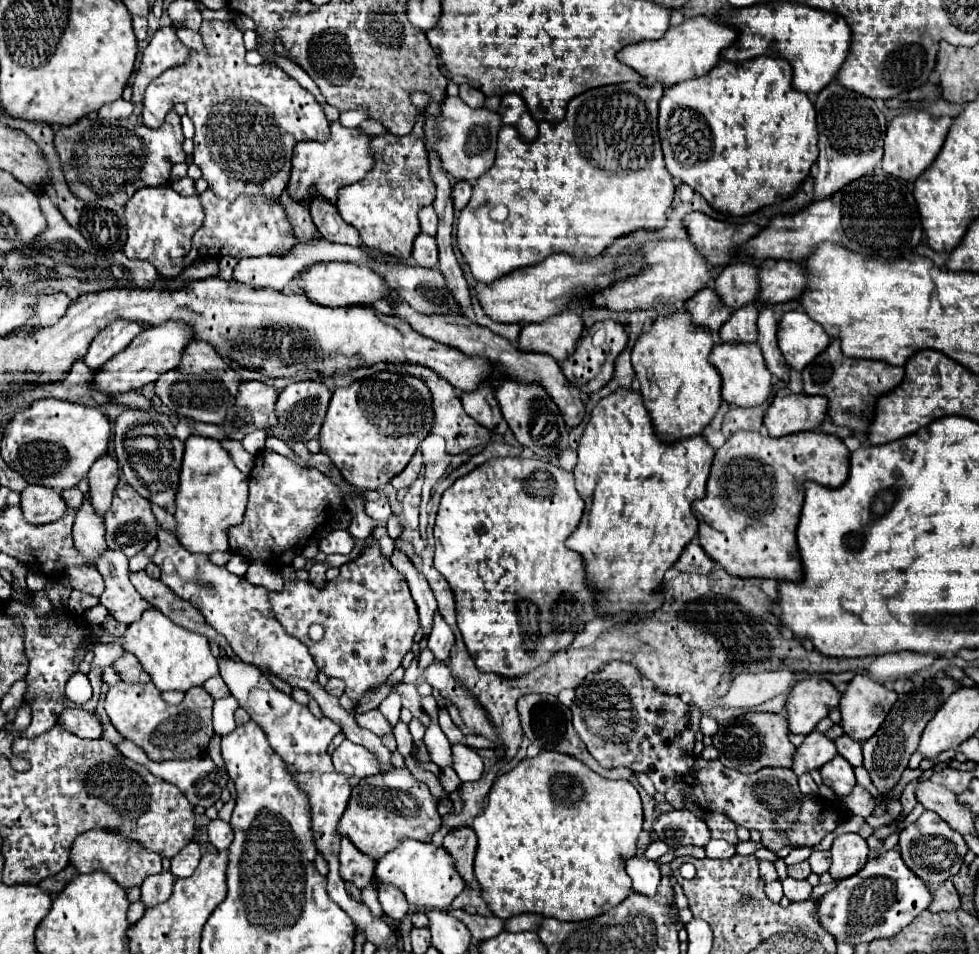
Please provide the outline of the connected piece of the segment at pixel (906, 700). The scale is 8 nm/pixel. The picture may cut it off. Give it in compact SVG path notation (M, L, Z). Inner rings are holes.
M939 675L939 677L927 679L921 687L915 687L907 695L901 695L895 701L895 705L891 707L889 715L885 717L885 723L877 729L877 733L873 737L869 737L863 743L863 767L869 771L871 781L881 791L881 795L887 795L891 791L891 787L897 785L901 773L907 767L909 757L917 749L921 731L935 717L935 713L949 699L949 695L953 691L957 691L959 687L961 687L959 681L955 681L955 679L947 677L947 675Z

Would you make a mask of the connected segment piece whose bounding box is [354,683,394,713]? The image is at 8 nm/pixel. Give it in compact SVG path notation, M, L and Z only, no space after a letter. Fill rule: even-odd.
M383 684L377 691L373 691L373 693L367 695L367 697L354 708L354 711L356 711L356 713L365 713L371 709L378 708L381 701L383 701L393 689L394 687L391 684Z

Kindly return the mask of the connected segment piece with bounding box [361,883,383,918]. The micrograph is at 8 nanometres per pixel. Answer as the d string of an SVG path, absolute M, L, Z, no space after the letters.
M372 883L361 890L361 896L363 902L369 907L371 913L373 913L373 916L381 918L383 911L381 910L382 908L378 900L377 889L374 889Z

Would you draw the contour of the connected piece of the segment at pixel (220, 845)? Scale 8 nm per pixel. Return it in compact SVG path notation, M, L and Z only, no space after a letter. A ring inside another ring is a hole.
M213 819L209 825L207 825L207 835L209 835L209 841L213 843L215 849L227 849L233 841L233 829L227 821L223 819Z

